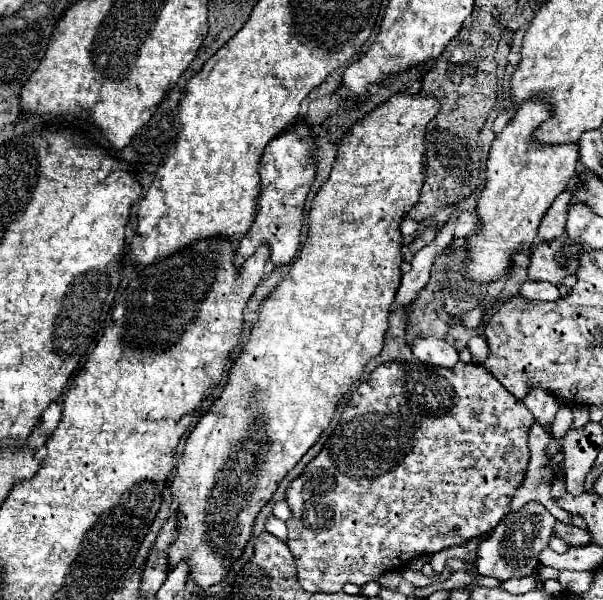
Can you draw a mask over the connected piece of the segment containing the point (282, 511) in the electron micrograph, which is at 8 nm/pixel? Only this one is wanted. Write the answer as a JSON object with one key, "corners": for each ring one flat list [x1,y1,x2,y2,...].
{"corners":[[279,500,279,502,275,502,275,506,273,506,273,516,277,516,277,518,283,520,283,522,287,522,293,514,291,514,289,504,287,504,285,500]]}

